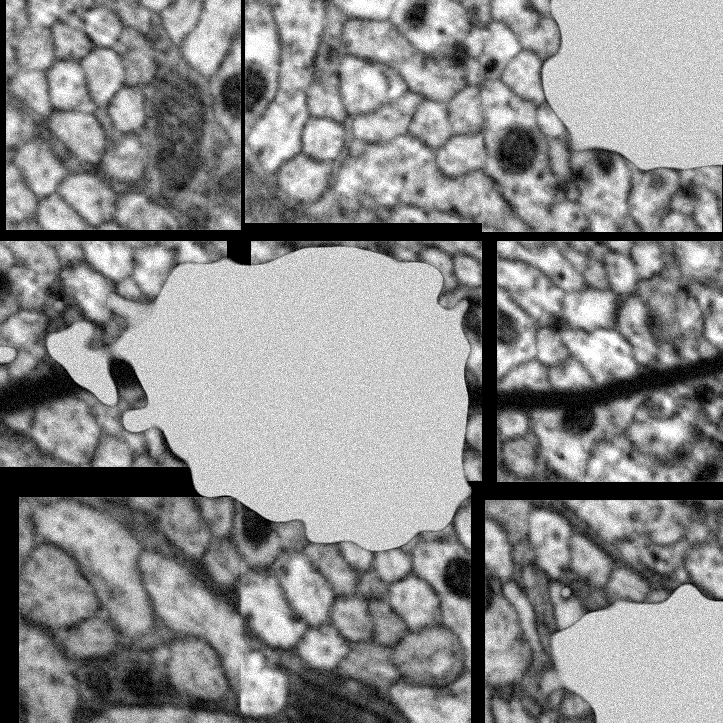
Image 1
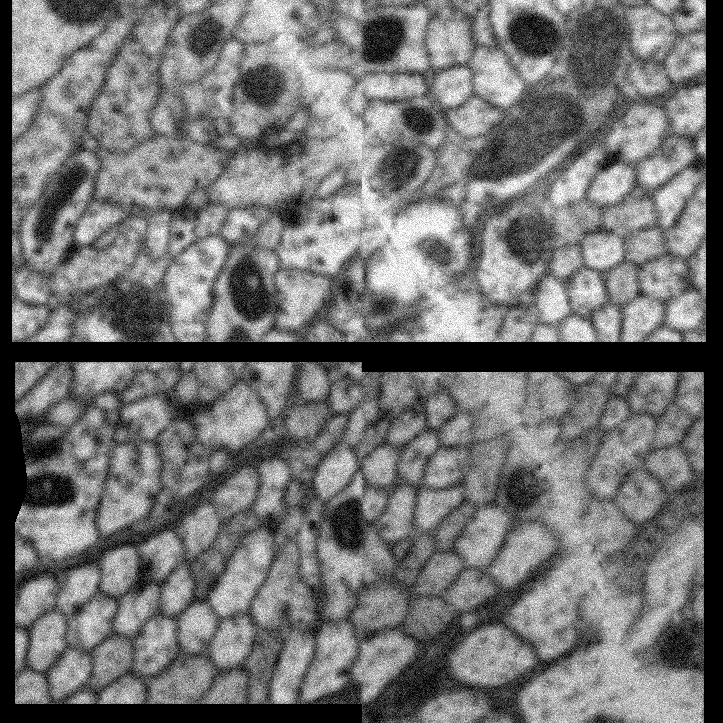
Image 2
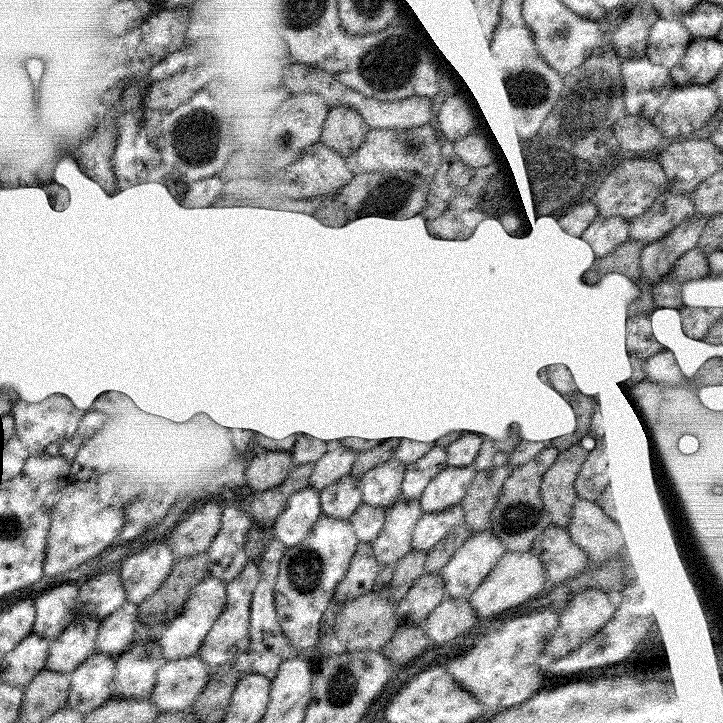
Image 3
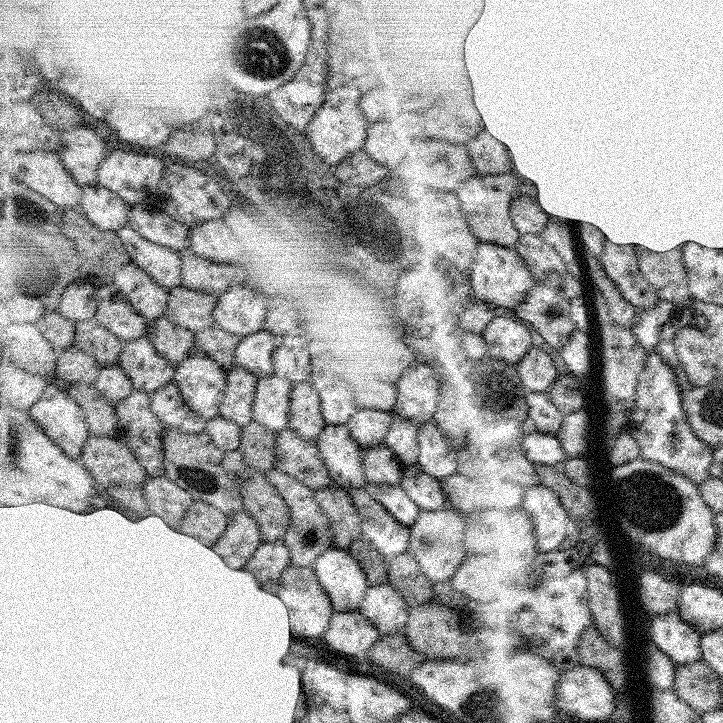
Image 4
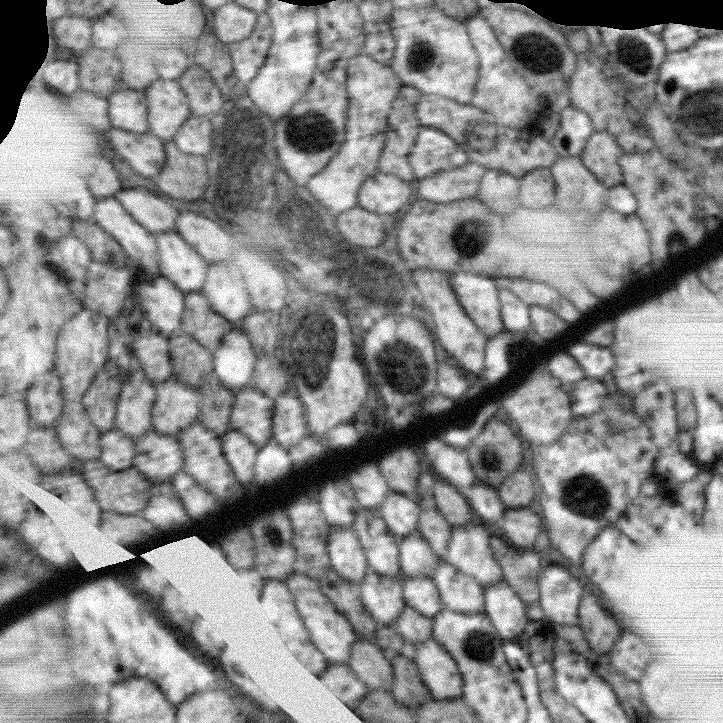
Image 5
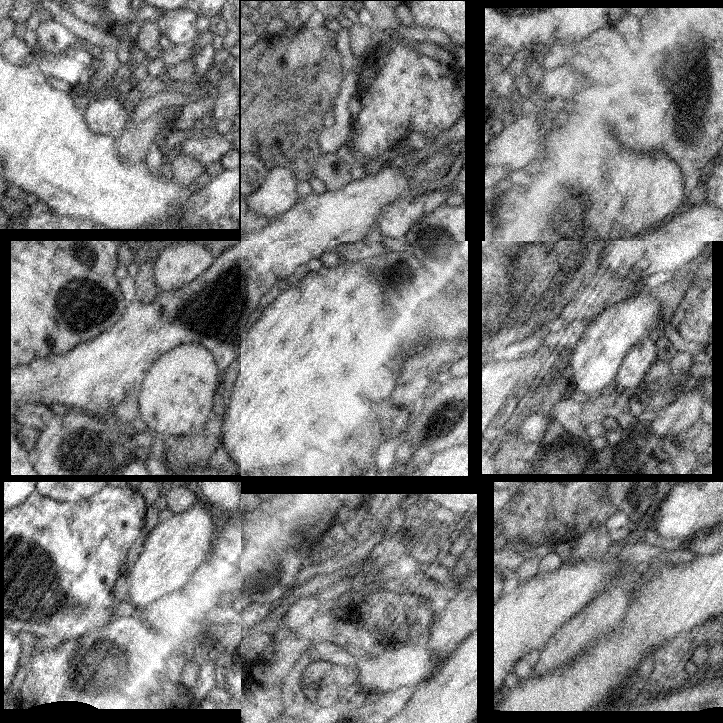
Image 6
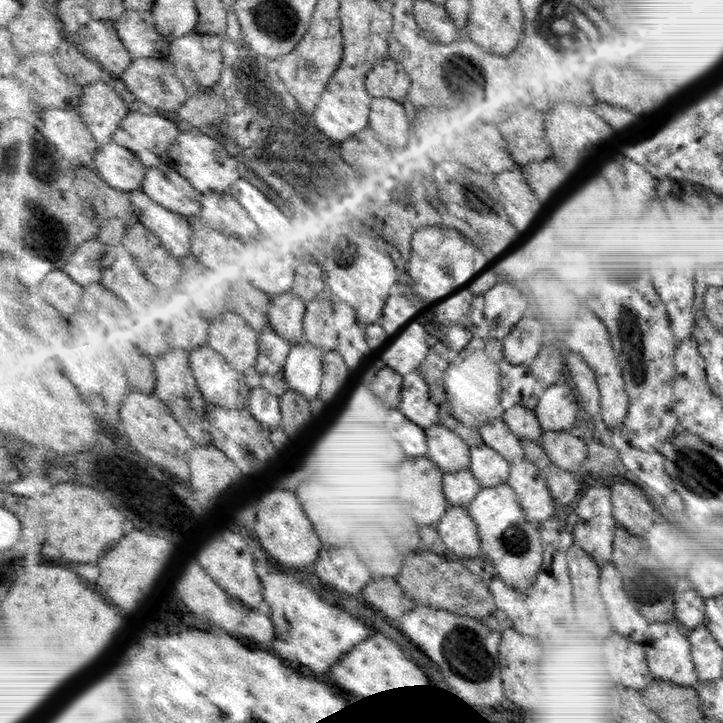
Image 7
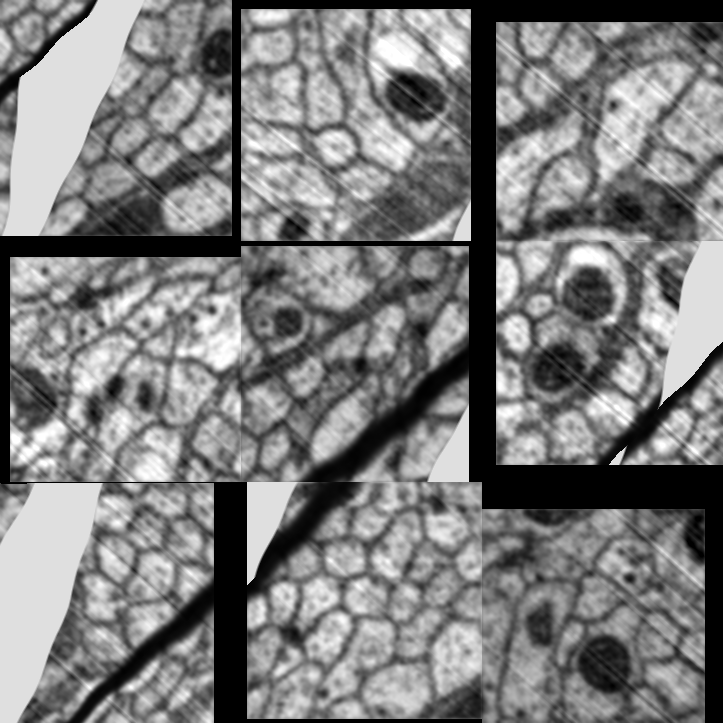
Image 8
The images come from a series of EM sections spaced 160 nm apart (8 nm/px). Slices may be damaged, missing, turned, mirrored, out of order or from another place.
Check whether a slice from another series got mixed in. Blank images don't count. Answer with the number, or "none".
6

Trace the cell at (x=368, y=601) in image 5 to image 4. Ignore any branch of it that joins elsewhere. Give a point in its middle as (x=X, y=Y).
(x=380, y=526)

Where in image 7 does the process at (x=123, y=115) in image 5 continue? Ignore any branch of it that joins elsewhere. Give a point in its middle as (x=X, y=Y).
(x=138, y=31)

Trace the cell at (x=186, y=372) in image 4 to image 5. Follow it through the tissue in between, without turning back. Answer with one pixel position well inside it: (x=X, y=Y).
(x=205, y=460)

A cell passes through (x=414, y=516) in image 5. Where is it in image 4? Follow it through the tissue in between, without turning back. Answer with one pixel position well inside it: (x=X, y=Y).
(x=439, y=459)

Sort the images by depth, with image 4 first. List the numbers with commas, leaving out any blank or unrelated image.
4, 7, 3, 2, 8, 1, 5

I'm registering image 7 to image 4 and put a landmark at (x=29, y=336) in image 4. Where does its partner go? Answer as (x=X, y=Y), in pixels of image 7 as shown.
(x=37, y=289)

